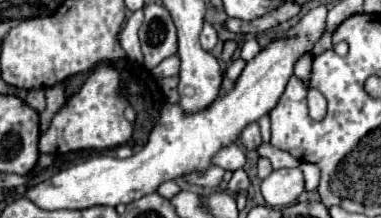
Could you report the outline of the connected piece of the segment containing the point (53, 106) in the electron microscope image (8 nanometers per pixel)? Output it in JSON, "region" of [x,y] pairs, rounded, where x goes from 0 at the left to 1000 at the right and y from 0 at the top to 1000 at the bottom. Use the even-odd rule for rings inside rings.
{"region":[[[144,390],[144,399],[123,408],[123,491],[108,518],[108,610],[123,601],[139,528],[165,491],[171,463],[176,463],[176,445],[171,445],[171,417],[165,417],[165,390]]]}

